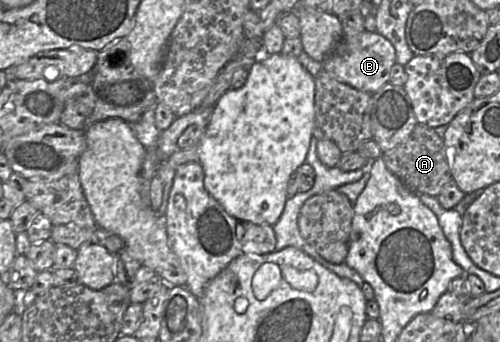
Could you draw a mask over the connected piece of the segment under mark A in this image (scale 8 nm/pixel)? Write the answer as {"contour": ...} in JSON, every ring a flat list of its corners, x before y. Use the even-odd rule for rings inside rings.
{"contour":[[418,123,403,143,383,153,382,157,387,169,417,194,437,197,443,186,452,179,444,140,427,125]]}

